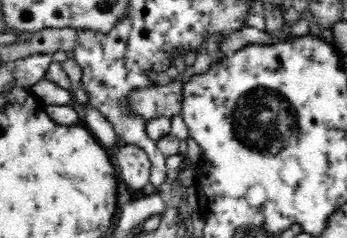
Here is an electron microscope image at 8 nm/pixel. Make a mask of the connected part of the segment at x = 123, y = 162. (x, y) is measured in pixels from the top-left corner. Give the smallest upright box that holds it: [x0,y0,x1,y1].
[117,144,151,189]

